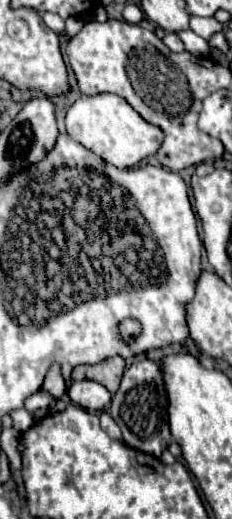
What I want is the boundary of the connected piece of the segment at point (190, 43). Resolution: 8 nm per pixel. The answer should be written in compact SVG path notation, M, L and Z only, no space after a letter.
M179 31L177 35L185 43L185 49L191 55L197 55L197 57L207 57L209 55L209 43L205 39L201 39L199 35L195 35L193 31Z

